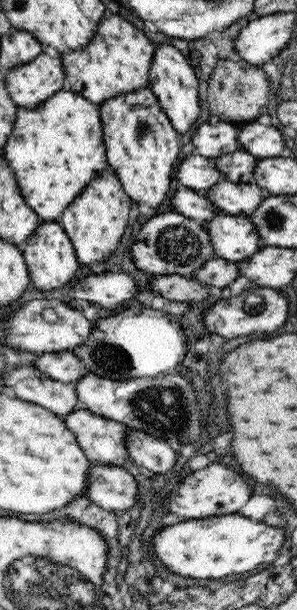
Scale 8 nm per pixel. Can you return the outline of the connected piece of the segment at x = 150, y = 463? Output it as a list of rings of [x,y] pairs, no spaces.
[[[127,428],[125,437],[130,458],[143,469],[165,474],[175,465],[177,453],[164,440],[151,438],[147,433],[131,428]]]

